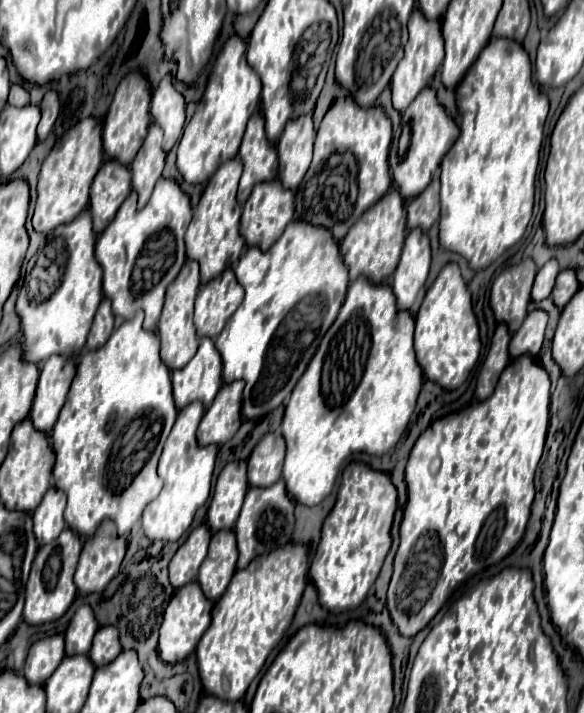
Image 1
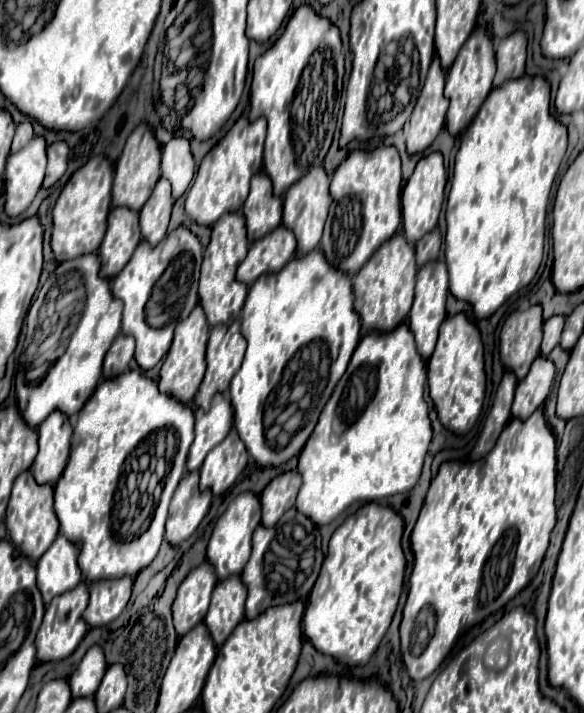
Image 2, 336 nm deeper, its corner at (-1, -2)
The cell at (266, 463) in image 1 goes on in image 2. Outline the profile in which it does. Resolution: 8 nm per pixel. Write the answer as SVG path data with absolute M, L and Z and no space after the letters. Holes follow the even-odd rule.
M287 470L277 474L261 492L261 508L263 508L263 524L273 526L283 512L295 506L295 496L301 486L301 476L299 472Z

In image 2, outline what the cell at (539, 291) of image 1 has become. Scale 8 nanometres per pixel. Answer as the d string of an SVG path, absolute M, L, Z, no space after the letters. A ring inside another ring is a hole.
M555 314L549 320L545 320L545 324L543 324L543 342L541 342L541 354L543 356L549 356L553 346L559 344L563 322L565 322L565 318L561 314Z

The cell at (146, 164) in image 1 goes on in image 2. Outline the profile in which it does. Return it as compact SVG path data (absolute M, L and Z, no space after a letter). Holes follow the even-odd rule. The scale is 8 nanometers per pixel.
M161 176L149 196L149 200L145 202L145 208L141 208L139 212L139 226L141 226L141 234L147 242L151 242L153 246L165 236L167 232L167 224L169 224L169 214L171 214L171 206L173 206L173 196L171 196L171 188L169 182Z

